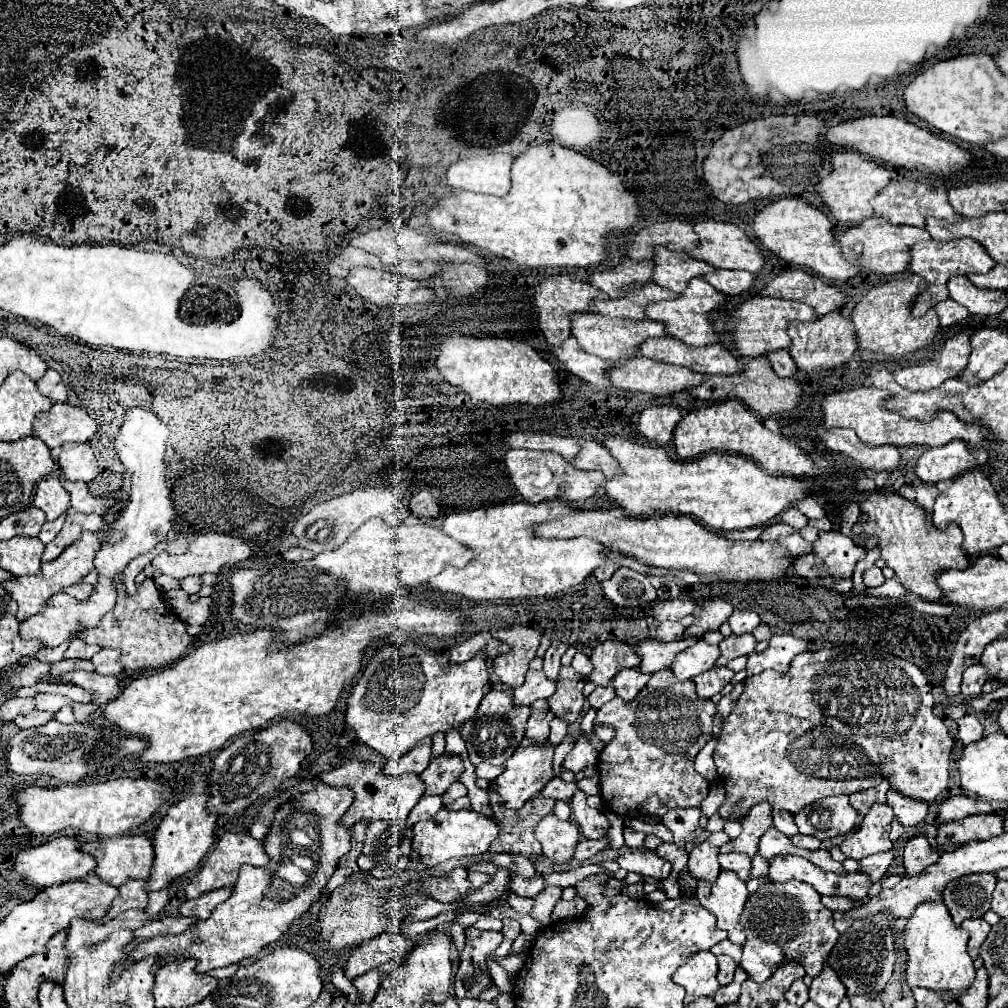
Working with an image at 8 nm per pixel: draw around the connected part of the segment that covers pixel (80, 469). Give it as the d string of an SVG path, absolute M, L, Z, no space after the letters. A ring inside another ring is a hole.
M64 443L58 465L68 481L90 483L98 475L98 461L88 443Z

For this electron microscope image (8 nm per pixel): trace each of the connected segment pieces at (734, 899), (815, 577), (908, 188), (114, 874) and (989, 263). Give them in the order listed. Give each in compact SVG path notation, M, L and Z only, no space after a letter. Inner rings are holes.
M722 869L716 881L696 881L694 895L716 919L720 929L728 931L728 939L736 945L744 943L744 931L738 917L744 909L748 897L746 883L736 877L736 873Z
M820 531L812 553L800 555L794 561L794 569L800 577L810 579L814 585L830 589L836 579L852 577L856 561L864 555L866 549L840 531Z
M890 181L872 201L874 205L874 215L884 217L892 223L900 223L900 225L914 225L914 227L922 227L926 213L934 215L936 219L946 219L946 221L958 221L960 215L950 207L948 197L946 197L946 189L942 187L934 187L934 185L926 185L926 183L918 183L918 181Z
M120 835L120 837L106 837L106 839L98 839L92 843L82 845L82 849L86 853L96 855L98 859L98 869L94 871L94 875L98 875L102 881L120 887L124 881L128 881L130 877L134 879L148 879L152 865L154 865L154 843L148 835Z
M960 237L960 239L952 239L952 241L928 239L928 241L920 241L920 243L912 245L910 247L910 271L926 279L926 291L920 293L920 297L916 297L914 307L912 307L912 317L920 317L924 311L934 307L936 301L948 299L946 281L950 277L966 275L966 273L988 273L994 265L996 263L984 251L984 247L968 237Z

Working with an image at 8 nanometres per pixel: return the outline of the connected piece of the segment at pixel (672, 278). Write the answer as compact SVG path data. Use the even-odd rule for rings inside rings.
M664 245L654 247L652 261L654 261L652 281L656 281L658 285L662 285L678 295L684 291L684 285L688 283L688 279L700 277L708 271L714 271L712 265L698 261L686 253L670 251Z

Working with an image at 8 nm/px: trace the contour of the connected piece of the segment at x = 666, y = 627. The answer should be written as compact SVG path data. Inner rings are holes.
M664 621L658 623L654 629L650 629L648 637L660 641L680 641L684 637L684 627L678 621Z

